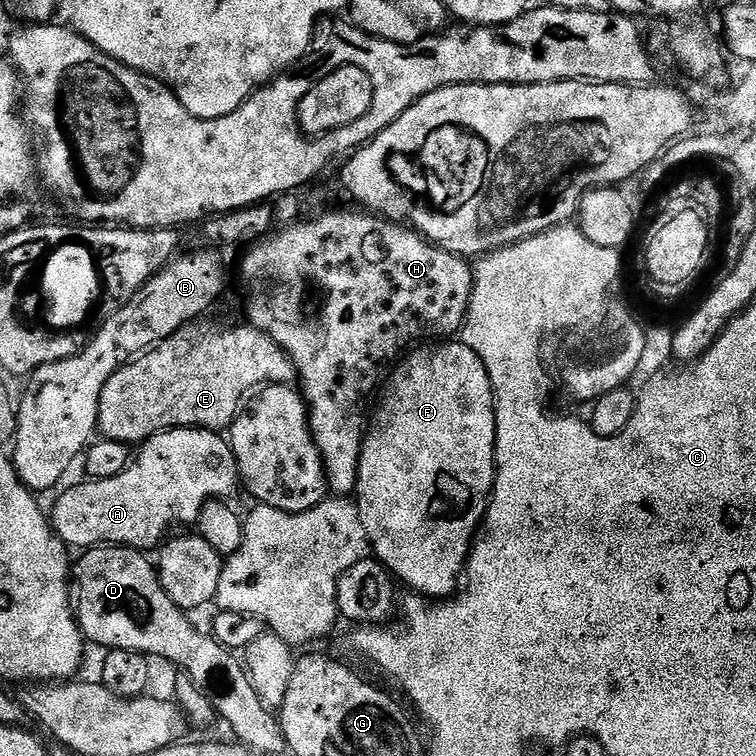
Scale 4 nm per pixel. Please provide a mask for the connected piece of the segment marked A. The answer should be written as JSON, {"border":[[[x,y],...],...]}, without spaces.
{"border":[[[171,428],[145,440],[137,452],[140,453],[129,459],[126,470],[114,474],[114,478],[85,479],[84,484],[66,489],[57,498],[52,512],[50,508],[50,523],[65,546],[76,550],[97,546],[155,549],[175,524],[195,525],[206,501],[228,498],[238,488],[232,445],[220,432]]]}

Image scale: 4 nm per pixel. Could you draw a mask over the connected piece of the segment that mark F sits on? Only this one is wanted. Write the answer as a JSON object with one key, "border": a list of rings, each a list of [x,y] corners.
{"border":[[[428,342],[423,346],[413,347],[396,366],[388,385],[387,380],[383,385],[384,397],[376,408],[376,417],[373,420],[371,417],[364,434],[364,444],[360,448],[360,465],[356,475],[354,503],[362,518],[362,526],[366,526],[366,538],[375,559],[379,560],[397,581],[402,580],[409,584],[412,587],[409,589],[413,593],[429,598],[448,598],[457,591],[455,588],[460,580],[460,571],[463,570],[464,563],[470,560],[474,537],[481,527],[484,513],[488,510],[488,497],[492,495],[492,487],[496,481],[496,403],[492,397],[490,374],[486,374],[482,358],[478,358],[478,354],[474,354],[474,350],[470,350],[470,346],[463,342]]]}

